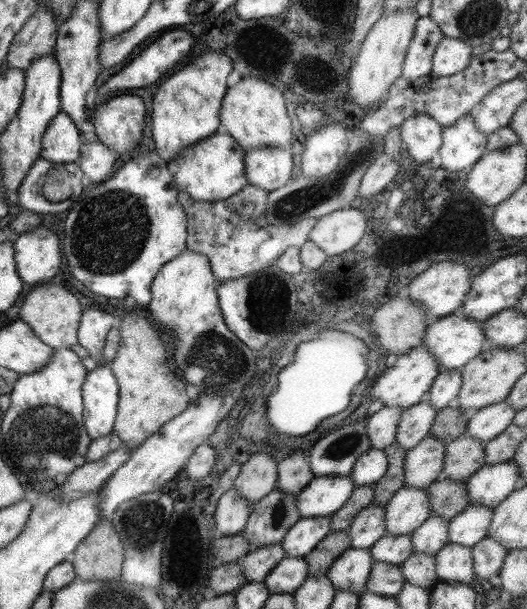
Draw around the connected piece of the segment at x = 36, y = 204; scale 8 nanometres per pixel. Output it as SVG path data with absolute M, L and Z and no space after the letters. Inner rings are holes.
M43 158L35 159L35 162L26 174L19 189L17 189L17 203L21 209L25 212L31 212L36 214L55 214L55 212L63 212L67 210L81 194L79 186L84 183L82 173L77 168L76 163L71 163L71 168L75 174L75 182L73 182L73 192L69 197L63 201L51 202L46 200L41 194L41 184L45 182L47 178L47 172L51 170L51 162L46 161Z

